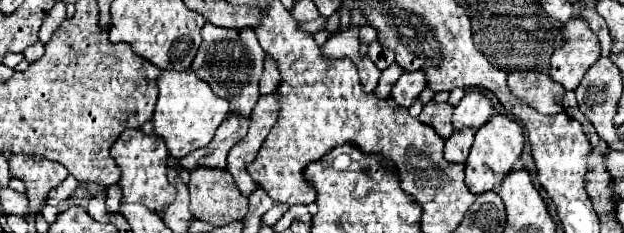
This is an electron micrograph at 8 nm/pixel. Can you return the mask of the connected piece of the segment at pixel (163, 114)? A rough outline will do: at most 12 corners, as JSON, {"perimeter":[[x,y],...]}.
{"perimeter":[[163,70],[153,134],[179,160],[227,118],[193,70]]}

